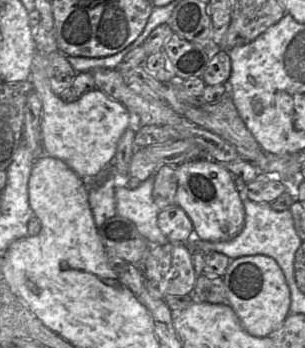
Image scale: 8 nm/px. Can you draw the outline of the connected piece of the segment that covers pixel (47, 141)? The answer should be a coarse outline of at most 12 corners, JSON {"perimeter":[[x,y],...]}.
{"perimeter":[[39,51],[45,154],[84,181],[112,175],[128,110],[98,88],[65,103]]}

